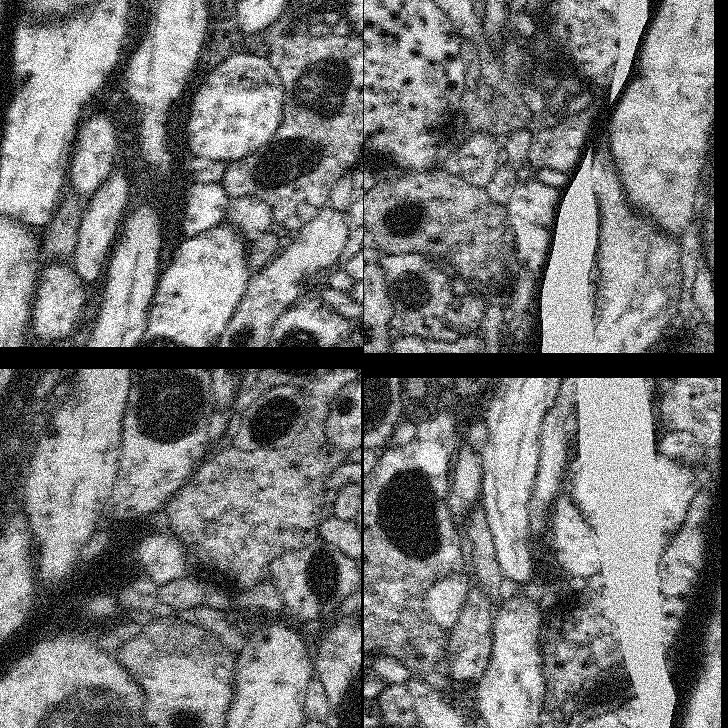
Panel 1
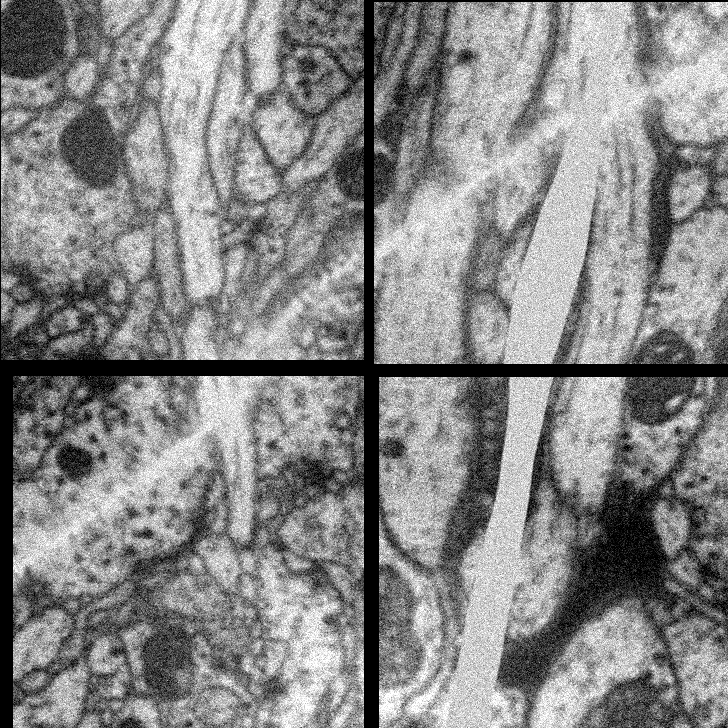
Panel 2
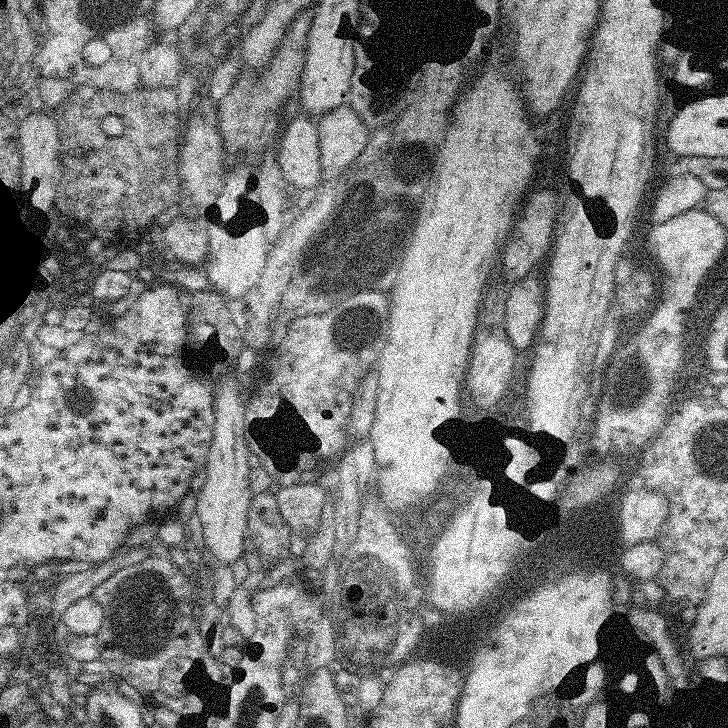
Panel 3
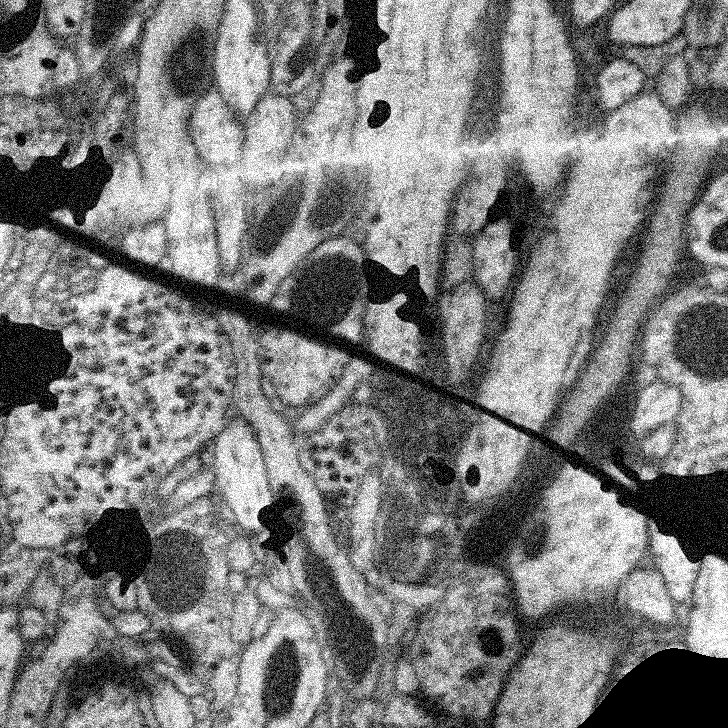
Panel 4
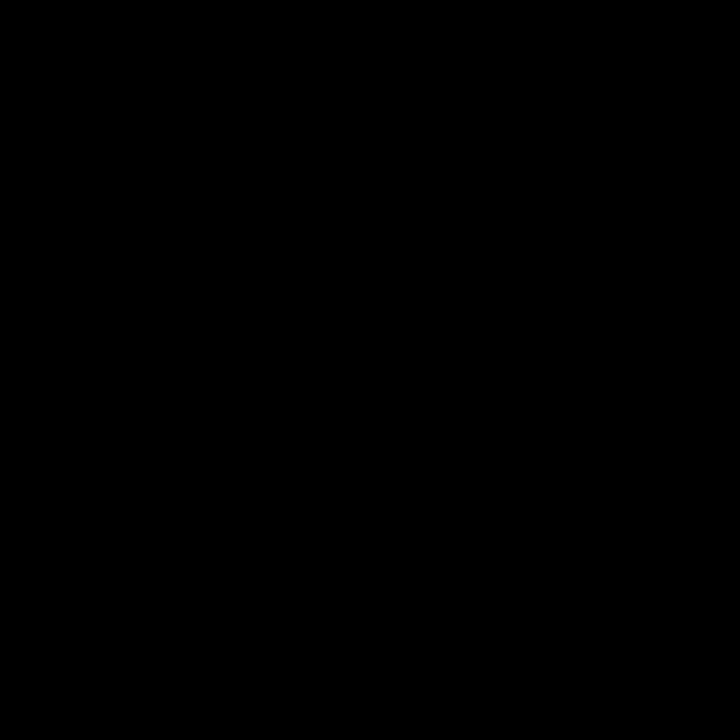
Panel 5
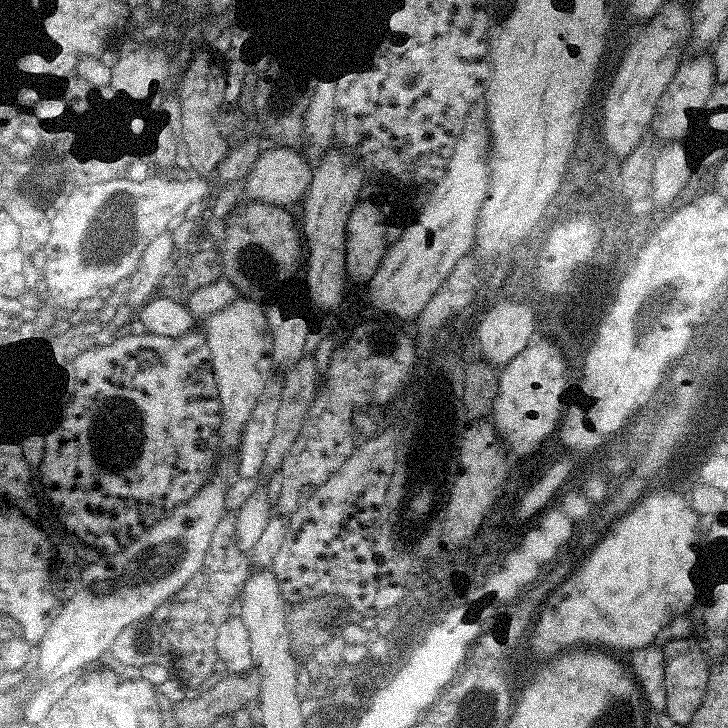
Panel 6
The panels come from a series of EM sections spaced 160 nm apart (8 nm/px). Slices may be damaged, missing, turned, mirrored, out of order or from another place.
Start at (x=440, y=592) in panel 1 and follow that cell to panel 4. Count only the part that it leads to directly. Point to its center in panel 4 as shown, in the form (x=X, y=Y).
(x=144, y=248)

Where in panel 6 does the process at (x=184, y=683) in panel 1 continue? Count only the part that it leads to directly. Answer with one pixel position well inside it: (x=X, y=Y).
(x=686, y=673)

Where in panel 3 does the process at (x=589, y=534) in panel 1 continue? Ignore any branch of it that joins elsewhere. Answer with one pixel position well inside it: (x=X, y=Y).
(x=299, y=158)

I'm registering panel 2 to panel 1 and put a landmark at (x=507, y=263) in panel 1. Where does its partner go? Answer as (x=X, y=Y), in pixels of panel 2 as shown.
(x=256, y=644)

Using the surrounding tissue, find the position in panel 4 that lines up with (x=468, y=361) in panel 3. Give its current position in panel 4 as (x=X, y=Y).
(x=446, y=294)

